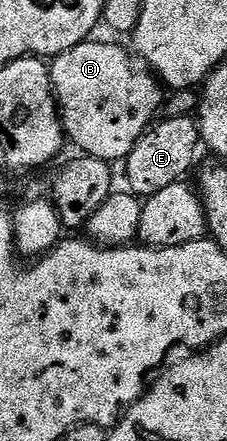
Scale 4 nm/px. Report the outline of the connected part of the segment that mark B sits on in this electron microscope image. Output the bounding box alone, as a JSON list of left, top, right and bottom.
[50,41,162,164]

